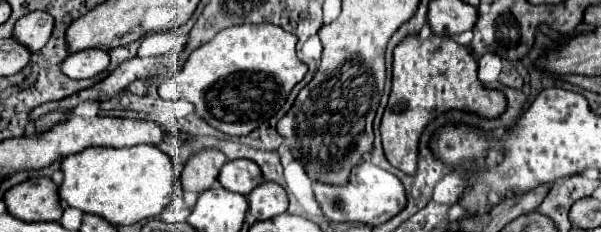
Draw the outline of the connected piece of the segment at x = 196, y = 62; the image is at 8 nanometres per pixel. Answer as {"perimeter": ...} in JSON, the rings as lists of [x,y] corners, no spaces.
{"perimeter":[[[262,22],[262,24],[240,24],[218,32],[210,42],[198,46],[184,62],[184,66],[172,76],[158,84],[158,94],[164,100],[188,100],[194,104],[196,114],[214,126],[216,130],[230,136],[244,136],[258,128],[264,120],[274,116],[286,102],[290,90],[304,78],[306,64],[296,56],[296,36],[284,32],[282,28]]]}

